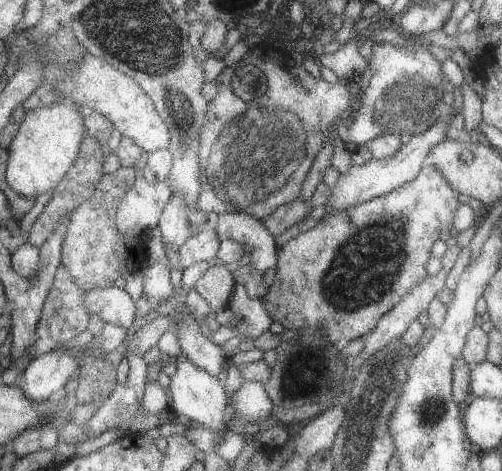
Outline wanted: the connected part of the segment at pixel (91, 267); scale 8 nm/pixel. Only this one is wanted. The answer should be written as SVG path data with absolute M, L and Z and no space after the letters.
M119 167L109 175L101 175L95 183L95 189L89 197L69 215L69 223L65 229L63 245L61 245L61 267L71 277L75 287L91 289L91 287L107 287L117 281L117 263L125 267L125 273L133 271L135 257L125 255L125 237L115 231L115 211L121 197L135 183L133 167Z

